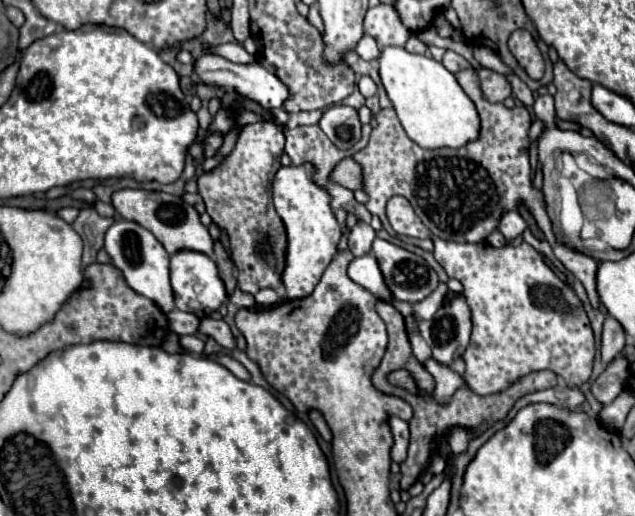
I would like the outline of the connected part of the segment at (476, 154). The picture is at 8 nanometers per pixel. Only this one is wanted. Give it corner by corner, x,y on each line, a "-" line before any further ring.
475,71
457,73
457,81
477,105
477,111
481,115
481,137
473,143
467,143
461,149
433,149
433,151
421,149
403,131
395,115
395,109
381,109
375,115
377,127
371,133
369,145
353,155
353,159
363,167
363,191
369,195
367,209
371,211
371,215
377,215
383,221
383,227
389,235
397,237
397,233
391,229
389,221
385,219
385,205
391,197
401,195
413,205
415,213
419,215
419,219
431,231
433,237
441,237
445,241
457,241
457,243
479,243
497,229
499,217
505,211
511,211
517,207
519,201
525,201
537,225
545,233
547,241
553,245
555,257
583,283
591,305
599,307
601,305
597,293
599,263
583,253
577,253
557,243
551,231
551,221
545,213
543,193
531,185
529,137
527,137
531,125
529,111
525,107
507,109
503,103
485,101

